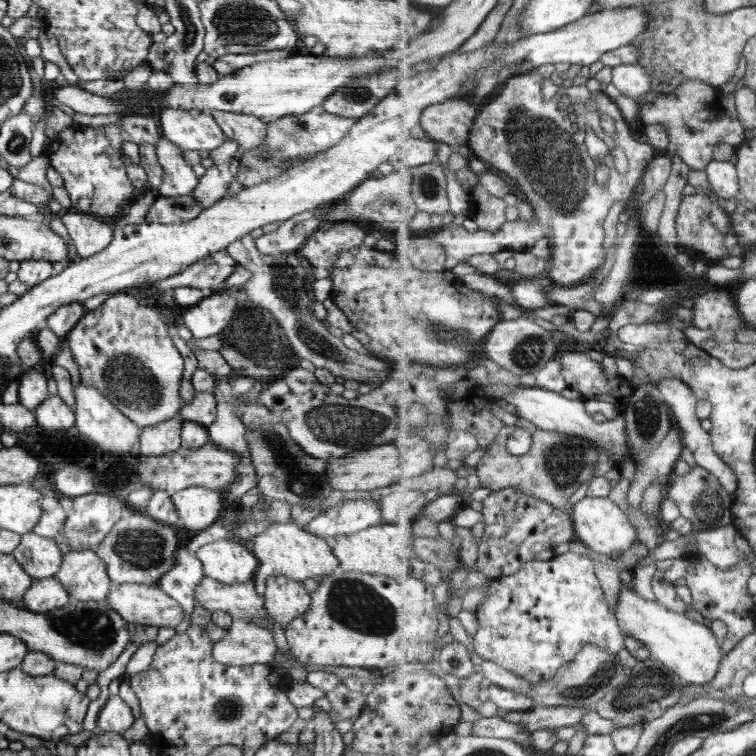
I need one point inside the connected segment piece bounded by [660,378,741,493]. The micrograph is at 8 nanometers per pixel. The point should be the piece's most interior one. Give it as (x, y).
(682, 397)

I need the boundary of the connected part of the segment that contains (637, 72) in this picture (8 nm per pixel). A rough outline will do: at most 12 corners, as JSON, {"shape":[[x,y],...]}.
{"shape":[[642,63],[614,67],[614,83],[637,99],[654,78]]}

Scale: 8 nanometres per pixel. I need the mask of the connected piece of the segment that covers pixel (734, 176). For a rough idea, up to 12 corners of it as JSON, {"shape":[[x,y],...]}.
{"shape":[[714,158],[707,171],[717,194],[742,195],[736,161]]}

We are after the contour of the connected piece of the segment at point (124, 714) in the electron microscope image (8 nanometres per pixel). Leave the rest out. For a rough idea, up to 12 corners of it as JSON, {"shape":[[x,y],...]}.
{"shape":[[111,695],[97,717],[98,731],[120,734],[134,722],[130,706]]}

